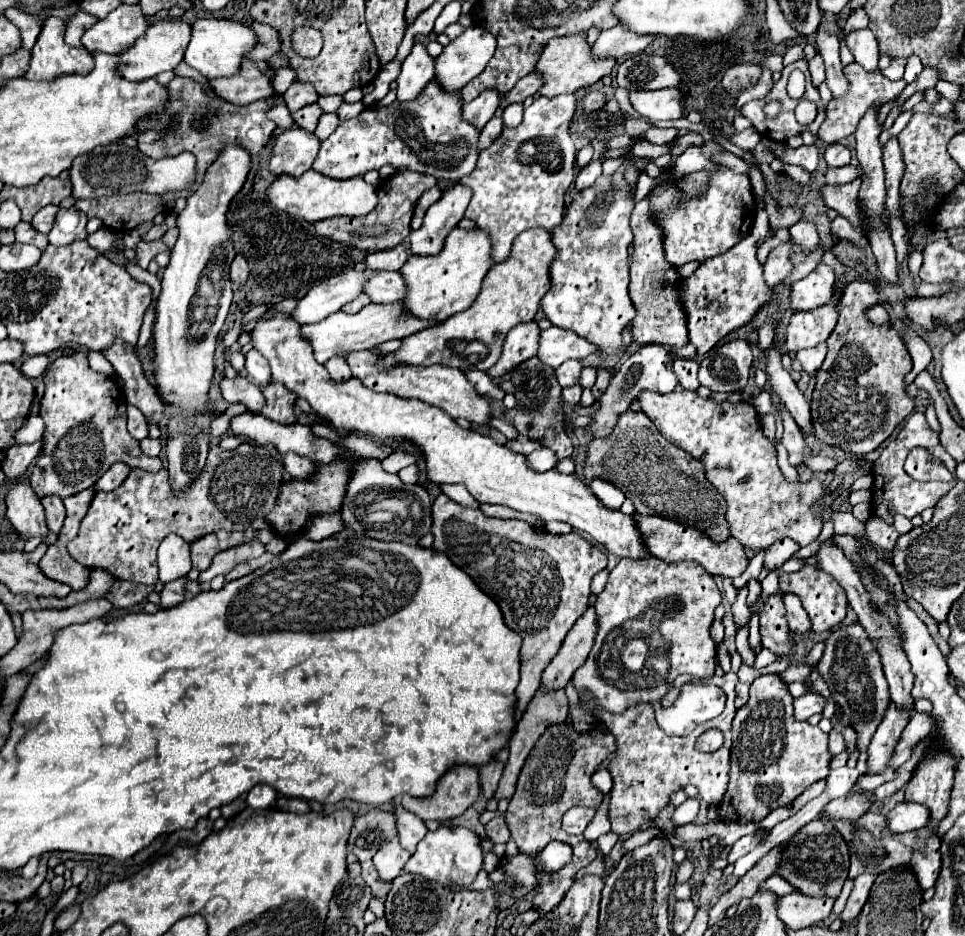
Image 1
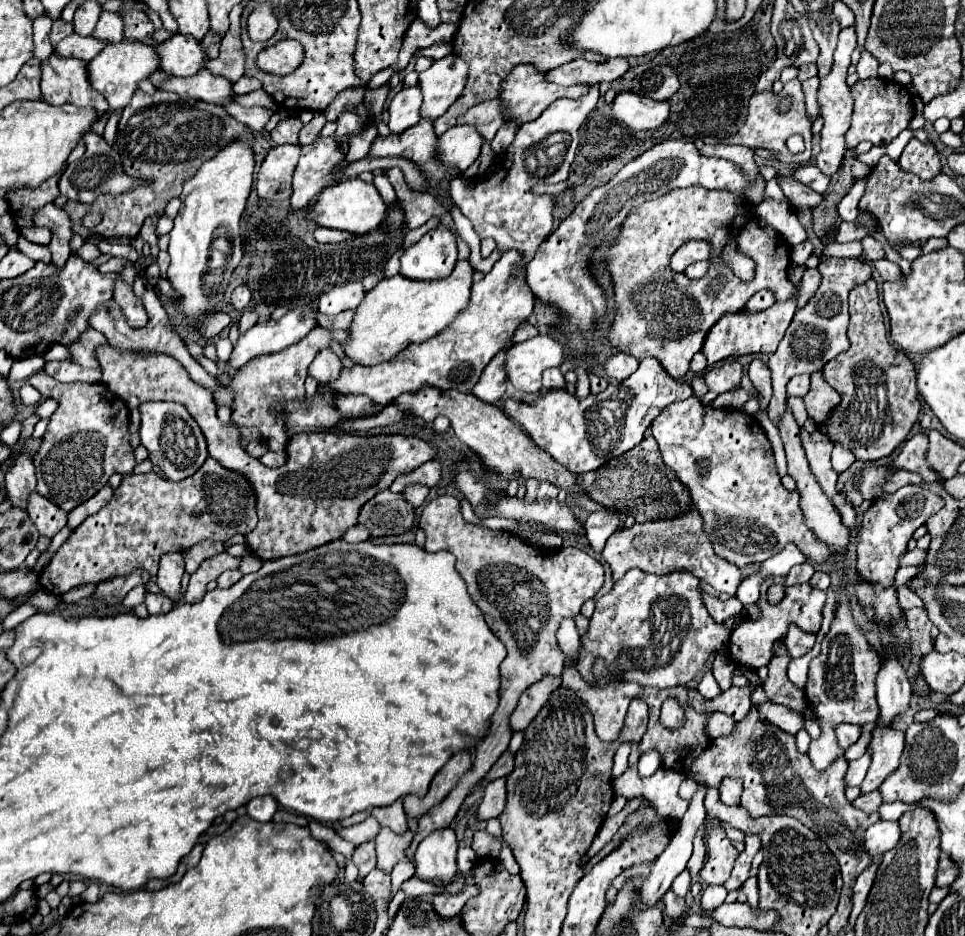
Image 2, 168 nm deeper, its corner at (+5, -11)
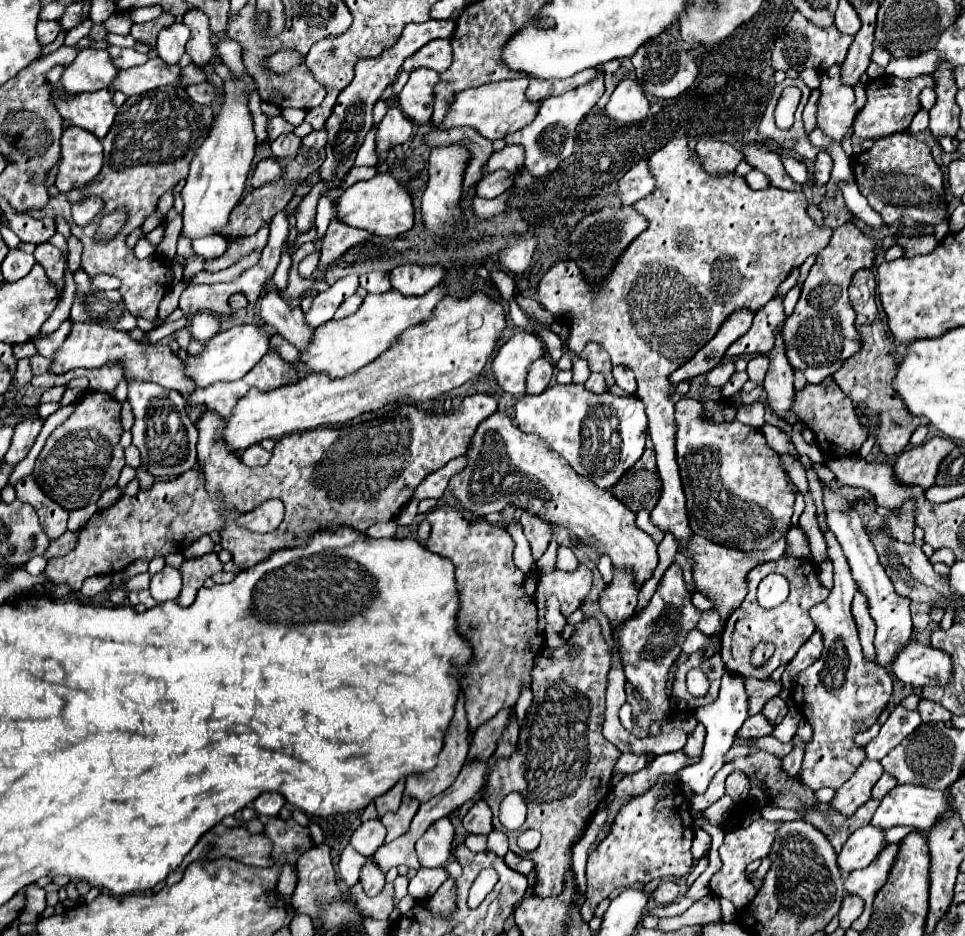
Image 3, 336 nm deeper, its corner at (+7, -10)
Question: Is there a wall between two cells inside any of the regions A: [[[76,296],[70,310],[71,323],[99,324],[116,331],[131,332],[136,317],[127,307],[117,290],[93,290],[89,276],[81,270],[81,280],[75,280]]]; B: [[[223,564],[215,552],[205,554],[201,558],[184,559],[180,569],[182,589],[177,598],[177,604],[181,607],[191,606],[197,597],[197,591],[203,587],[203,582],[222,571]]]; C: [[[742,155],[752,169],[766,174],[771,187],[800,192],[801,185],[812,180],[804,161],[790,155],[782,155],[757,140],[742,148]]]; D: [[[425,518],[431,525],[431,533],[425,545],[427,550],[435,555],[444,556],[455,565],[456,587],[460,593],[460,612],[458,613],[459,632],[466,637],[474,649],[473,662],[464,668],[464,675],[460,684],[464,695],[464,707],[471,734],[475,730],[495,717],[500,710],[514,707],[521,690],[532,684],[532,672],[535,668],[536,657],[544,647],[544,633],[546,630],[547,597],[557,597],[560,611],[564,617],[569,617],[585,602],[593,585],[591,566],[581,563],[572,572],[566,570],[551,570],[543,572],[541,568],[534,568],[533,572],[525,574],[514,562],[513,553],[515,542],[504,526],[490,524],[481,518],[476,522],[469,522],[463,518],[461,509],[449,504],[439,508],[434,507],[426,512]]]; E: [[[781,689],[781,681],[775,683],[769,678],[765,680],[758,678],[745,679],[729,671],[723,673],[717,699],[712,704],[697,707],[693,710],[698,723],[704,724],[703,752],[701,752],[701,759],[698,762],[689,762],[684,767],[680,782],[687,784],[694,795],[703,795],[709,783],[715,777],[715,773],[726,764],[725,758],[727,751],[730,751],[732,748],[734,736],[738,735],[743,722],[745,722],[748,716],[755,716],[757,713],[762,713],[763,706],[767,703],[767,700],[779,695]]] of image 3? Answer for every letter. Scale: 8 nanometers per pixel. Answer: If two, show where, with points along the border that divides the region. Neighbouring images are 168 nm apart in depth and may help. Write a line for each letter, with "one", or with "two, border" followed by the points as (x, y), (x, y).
A: one
B: one
C: two, border (780, 154), (780, 162), (786, 173), (801, 184)
D: one
E: two, border (745, 679), (744, 686), (748, 715)

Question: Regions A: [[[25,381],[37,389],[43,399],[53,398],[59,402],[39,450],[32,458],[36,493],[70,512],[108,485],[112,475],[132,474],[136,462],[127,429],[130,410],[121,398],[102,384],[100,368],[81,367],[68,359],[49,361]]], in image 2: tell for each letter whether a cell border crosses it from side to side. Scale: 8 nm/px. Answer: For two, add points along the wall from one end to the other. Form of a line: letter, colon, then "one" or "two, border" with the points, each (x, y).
A: two, border (41, 370), (44, 370), (60, 382), (84, 381), (101, 383)

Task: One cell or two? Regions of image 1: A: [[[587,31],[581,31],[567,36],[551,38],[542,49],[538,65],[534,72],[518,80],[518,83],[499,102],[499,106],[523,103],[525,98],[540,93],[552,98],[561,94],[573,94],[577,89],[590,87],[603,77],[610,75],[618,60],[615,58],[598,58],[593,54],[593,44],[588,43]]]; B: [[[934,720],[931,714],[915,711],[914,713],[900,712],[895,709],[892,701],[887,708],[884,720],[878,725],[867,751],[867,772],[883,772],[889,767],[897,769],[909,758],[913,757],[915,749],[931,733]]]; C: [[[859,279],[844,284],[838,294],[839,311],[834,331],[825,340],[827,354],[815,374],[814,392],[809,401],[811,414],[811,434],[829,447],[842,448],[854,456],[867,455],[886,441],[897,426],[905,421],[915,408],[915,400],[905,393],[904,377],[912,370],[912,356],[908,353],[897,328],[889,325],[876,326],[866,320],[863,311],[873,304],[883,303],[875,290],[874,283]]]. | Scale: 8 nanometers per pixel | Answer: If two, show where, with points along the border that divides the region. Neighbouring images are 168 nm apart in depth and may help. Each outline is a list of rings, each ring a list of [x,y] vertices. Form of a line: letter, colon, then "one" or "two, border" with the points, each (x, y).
A: two, border (535, 71), (539, 72), (542, 76), (542, 85), (539, 91)
B: two, border (911, 713), (898, 738), (889, 766)
C: one

